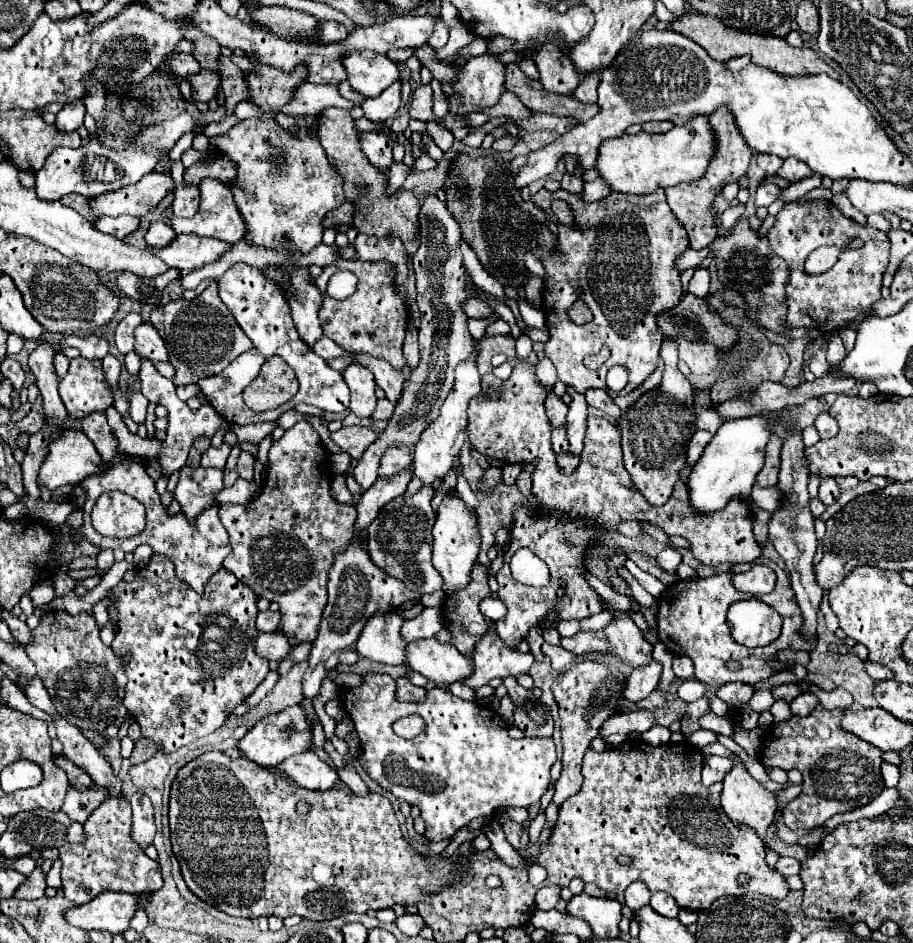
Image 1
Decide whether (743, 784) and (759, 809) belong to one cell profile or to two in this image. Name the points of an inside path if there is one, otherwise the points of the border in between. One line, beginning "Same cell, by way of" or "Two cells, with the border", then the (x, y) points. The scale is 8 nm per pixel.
Same cell, by way of (754, 797)

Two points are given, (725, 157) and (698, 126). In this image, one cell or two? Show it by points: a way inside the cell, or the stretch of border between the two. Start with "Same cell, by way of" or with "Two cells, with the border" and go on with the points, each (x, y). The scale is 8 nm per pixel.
Two cells, with the border (665, 189), (677, 186), (678, 184), (698, 181), (701, 177), (704, 177), (712, 158), (717, 152), (716, 133), (709, 123), (709, 117)

